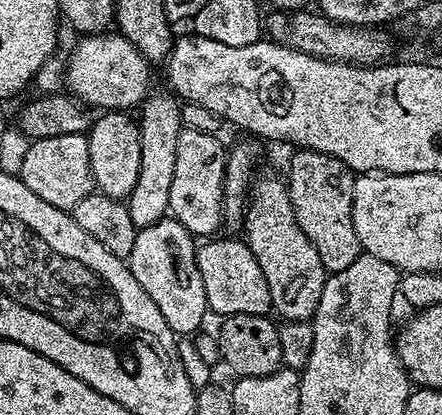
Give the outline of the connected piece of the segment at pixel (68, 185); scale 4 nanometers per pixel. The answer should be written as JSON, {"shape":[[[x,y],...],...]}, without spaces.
{"shape":[[[87,134],[52,135],[31,140],[20,176],[24,187],[28,187],[32,195],[40,195],[44,203],[52,203],[52,207],[57,209],[74,209],[84,195],[95,192],[92,163],[88,159]]]}

